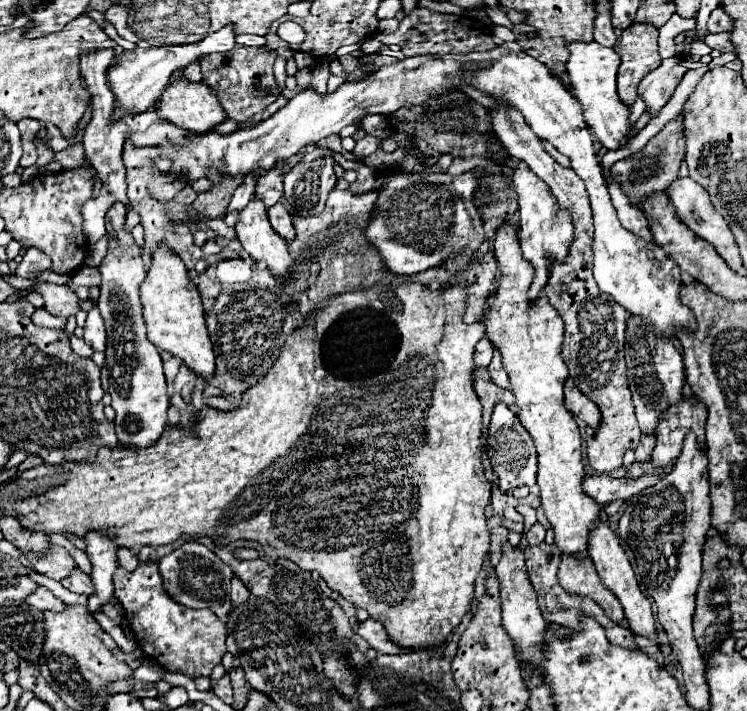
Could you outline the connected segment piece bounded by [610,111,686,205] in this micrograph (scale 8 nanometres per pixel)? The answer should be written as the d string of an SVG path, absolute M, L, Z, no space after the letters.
M684 111L672 119L656 137L652 137L646 147L642 151L638 151L636 155L622 159L618 163L612 165L612 177L624 187L626 195L630 197L630 201L636 205L638 199L654 193L654 191L666 191L670 187L670 181L674 181L678 177L680 171L680 163L684 161L686 155L686 139L684 139Z

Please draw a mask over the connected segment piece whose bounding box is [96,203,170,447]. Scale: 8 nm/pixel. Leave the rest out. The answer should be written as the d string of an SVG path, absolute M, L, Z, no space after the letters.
M114 203L108 211L108 231L114 233L115 245L109 245L106 259L100 265L102 285L98 309L106 325L106 369L108 369L108 393L112 395L112 407L116 411L116 435L120 445L150 447L158 441L166 427L166 411L170 407L168 385L162 371L162 359L158 349L146 339L146 323L142 317L142 303L138 287L146 277L141 248L131 233L124 230L126 205Z

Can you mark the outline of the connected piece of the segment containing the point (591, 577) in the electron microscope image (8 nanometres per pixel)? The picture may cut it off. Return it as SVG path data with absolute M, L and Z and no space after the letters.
M564 555L560 561L558 579L560 579L560 585L568 593L586 595L586 597L594 599L612 621L616 621L616 623L624 621L624 613L622 613L622 605L618 603L618 597L612 595L608 587L604 587L590 557L574 559L574 557Z

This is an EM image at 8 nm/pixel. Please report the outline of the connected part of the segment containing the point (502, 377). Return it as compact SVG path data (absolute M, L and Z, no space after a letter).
M494 351L494 359L492 359L490 367L488 367L488 373L490 373L490 379L492 379L498 387L502 387L502 389L510 389L510 381L508 381L506 369L502 367L502 359L500 359L498 351Z

